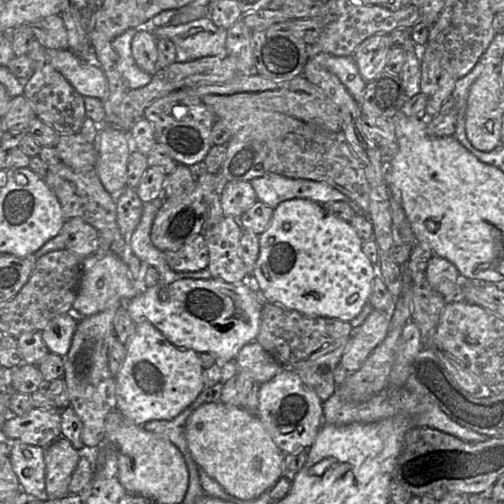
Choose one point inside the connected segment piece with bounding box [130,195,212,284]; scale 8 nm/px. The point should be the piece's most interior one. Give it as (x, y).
(141, 245)

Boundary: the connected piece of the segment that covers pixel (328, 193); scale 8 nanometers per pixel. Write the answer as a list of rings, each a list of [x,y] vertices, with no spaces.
[[[266,173],[250,181],[260,202],[275,209],[289,199],[308,199],[320,204],[343,201],[356,213],[363,213],[357,203],[330,185],[307,179],[295,179],[276,173]]]

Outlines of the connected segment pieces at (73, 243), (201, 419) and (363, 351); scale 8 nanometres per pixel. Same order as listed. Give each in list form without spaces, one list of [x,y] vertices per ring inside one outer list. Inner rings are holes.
[[[80,218],[66,219],[59,234],[64,237],[65,249],[82,257],[97,249],[99,232]]]
[[[205,403],[186,420],[185,437],[197,463],[230,495],[251,500],[269,491],[284,475],[285,453],[274,443],[256,414],[242,407]]]
[[[373,309],[363,324],[353,329],[340,365],[349,373],[357,371],[387,335],[391,315]]]

